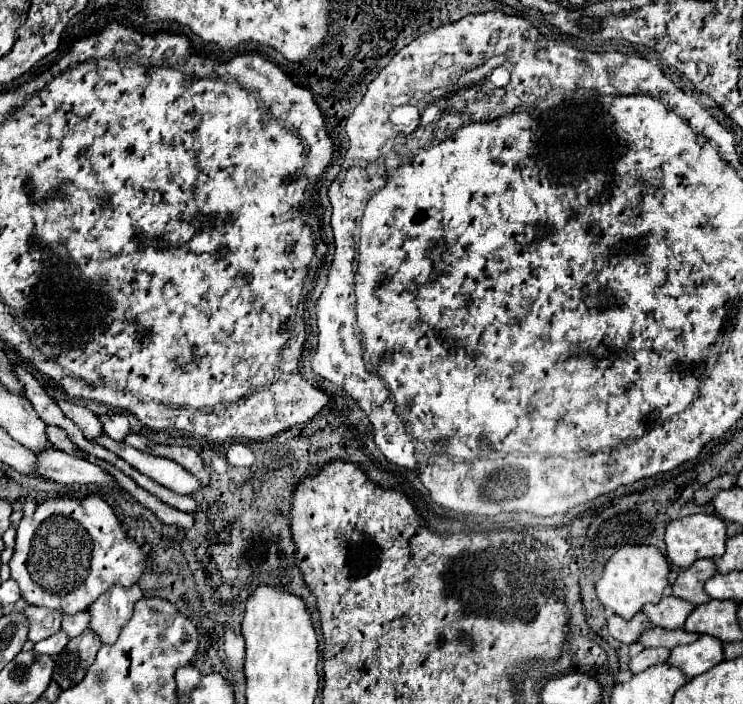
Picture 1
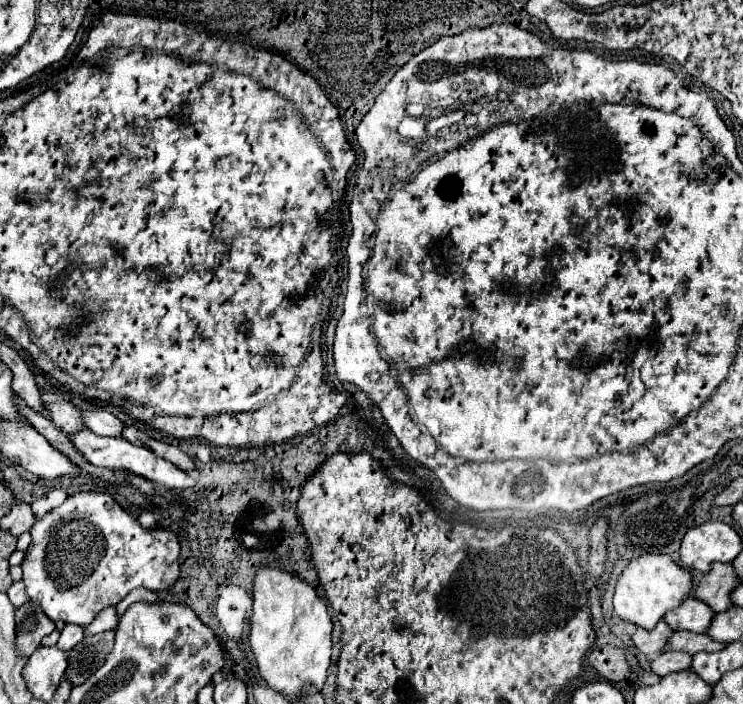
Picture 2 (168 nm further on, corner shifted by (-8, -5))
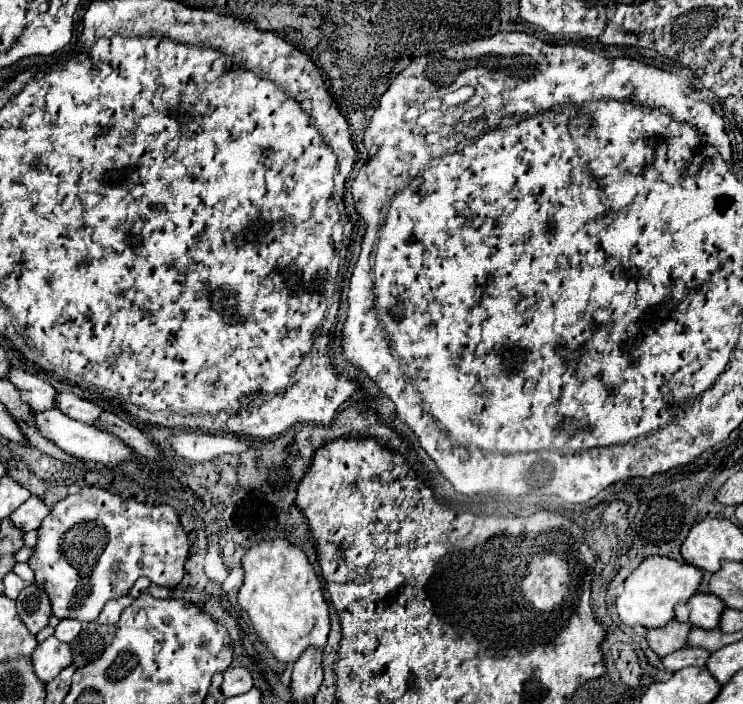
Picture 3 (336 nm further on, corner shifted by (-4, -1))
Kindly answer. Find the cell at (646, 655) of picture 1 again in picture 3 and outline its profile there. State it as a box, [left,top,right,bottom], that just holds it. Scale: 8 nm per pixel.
[662,647,708,671]

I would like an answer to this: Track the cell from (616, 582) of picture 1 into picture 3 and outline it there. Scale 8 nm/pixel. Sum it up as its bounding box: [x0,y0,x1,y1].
[616,555,702,629]

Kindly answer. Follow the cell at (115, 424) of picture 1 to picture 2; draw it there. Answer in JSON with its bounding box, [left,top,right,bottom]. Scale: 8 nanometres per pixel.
[82,409,124,437]

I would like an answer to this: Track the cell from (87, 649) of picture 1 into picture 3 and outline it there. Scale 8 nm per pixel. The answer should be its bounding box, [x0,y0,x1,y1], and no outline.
[72,623,114,669]

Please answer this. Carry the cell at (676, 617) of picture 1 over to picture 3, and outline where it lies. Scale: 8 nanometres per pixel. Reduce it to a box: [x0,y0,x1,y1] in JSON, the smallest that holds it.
[676,593,724,629]

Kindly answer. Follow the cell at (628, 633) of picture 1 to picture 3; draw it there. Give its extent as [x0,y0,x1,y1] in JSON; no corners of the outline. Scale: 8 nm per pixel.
[646,621,692,657]

